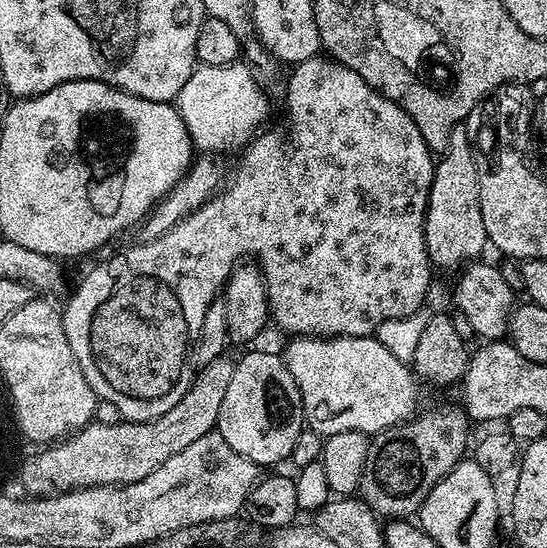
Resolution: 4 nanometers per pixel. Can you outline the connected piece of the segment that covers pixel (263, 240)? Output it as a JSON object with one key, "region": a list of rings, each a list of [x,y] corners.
{"region":[[[319,54],[310,60],[305,60],[299,64],[293,65],[290,81],[286,84],[286,112],[290,115],[290,140],[285,140],[278,132],[266,132],[262,130],[257,133],[241,149],[242,157],[238,160],[238,165],[234,168],[234,173],[229,173],[228,179],[225,181],[224,187],[215,192],[209,200],[205,200],[196,211],[188,214],[180,222],[176,222],[176,226],[172,226],[172,230],[168,230],[168,234],[160,234],[160,238],[155,240],[146,240],[142,244],[134,244],[131,248],[126,248],[123,252],[115,254],[111,260],[102,260],[82,281],[78,284],[78,289],[74,293],[69,293],[70,301],[67,302],[66,308],[61,309],[62,325],[64,326],[64,334],[68,338],[68,346],[72,346],[72,354],[76,354],[76,362],[80,362],[80,370],[84,374],[84,378],[88,382],[88,386],[92,386],[95,396],[99,400],[107,399],[109,402],[116,402],[117,409],[120,410],[123,421],[131,424],[139,424],[140,422],[148,422],[160,418],[160,414],[168,414],[168,410],[172,410],[172,406],[176,406],[176,402],[180,402],[183,389],[178,388],[178,379],[182,376],[182,355],[191,351],[192,345],[195,343],[198,331],[200,330],[200,322],[204,322],[204,314],[208,314],[208,306],[213,300],[219,299],[220,293],[225,289],[226,279],[230,276],[230,271],[243,263],[247,258],[253,257],[259,268],[262,269],[262,276],[266,279],[266,293],[270,299],[270,314],[273,323],[278,323],[284,331],[290,332],[291,337],[296,336],[369,336],[377,333],[379,326],[384,322],[388,322],[392,318],[404,318],[408,314],[419,311],[423,307],[422,304],[426,300],[426,295],[430,292],[430,272],[432,273],[432,265],[430,263],[430,255],[426,249],[426,207],[428,206],[428,194],[432,186],[432,178],[434,177],[435,157],[430,151],[430,147],[424,142],[424,138],[420,134],[420,130],[416,130],[416,122],[412,122],[412,118],[402,107],[396,102],[392,102],[388,98],[384,98],[372,86],[368,86],[368,82],[364,82],[364,78],[360,78],[360,74],[356,74],[356,70],[348,70],[348,66],[331,60],[325,55]]]}

